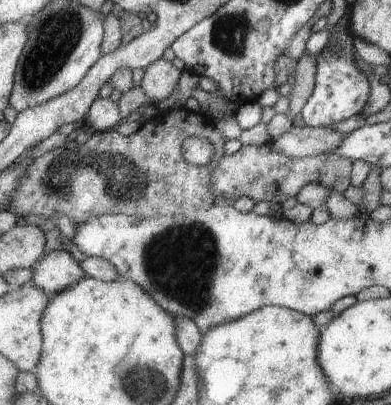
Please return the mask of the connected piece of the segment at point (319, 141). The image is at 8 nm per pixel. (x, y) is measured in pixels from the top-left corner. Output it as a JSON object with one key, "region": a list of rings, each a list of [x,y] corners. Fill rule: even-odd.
{"region":[[[294,126],[289,133],[272,138],[269,148],[294,158],[316,156],[336,150],[345,136],[335,128],[325,126]]]}

